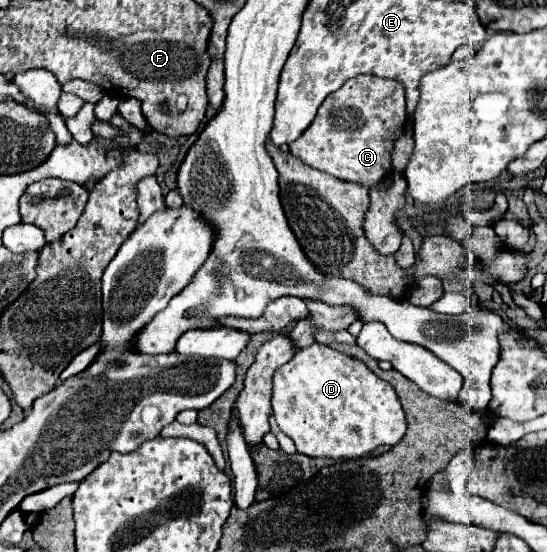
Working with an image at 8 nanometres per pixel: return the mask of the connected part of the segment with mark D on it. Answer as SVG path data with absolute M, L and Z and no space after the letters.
M309 345L299 349L289 363L281 365L273 375L273 417L279 429L293 439L299 453L307 457L353 459L363 457L379 445L397 445L407 429L405 413L395 395L395 389L371 373L363 361L343 355L327 345Z

